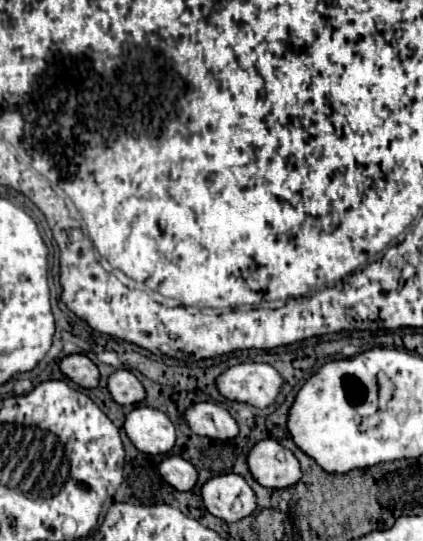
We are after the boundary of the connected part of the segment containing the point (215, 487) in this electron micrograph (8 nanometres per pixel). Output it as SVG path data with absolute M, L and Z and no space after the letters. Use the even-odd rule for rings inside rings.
M220 474L202 488L202 498L210 514L224 522L238 522L256 510L256 494L240 474Z

